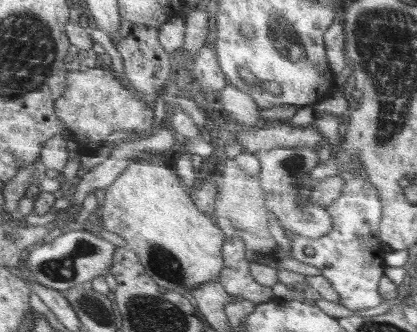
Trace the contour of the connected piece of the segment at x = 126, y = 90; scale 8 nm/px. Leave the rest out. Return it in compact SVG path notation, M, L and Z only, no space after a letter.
M110 67L68 72L67 90L55 103L56 113L70 131L71 138L80 147L80 155L93 154L104 146L112 132L138 132L151 128L153 110L147 107L125 80L116 79Z

